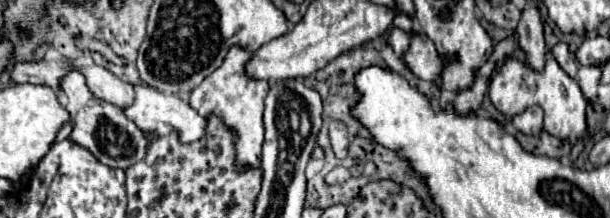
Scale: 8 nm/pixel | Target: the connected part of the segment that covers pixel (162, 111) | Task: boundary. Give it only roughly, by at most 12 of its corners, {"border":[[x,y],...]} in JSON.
{"border":[[134,86],[124,114],[148,138],[200,140],[208,120],[172,94]]}

